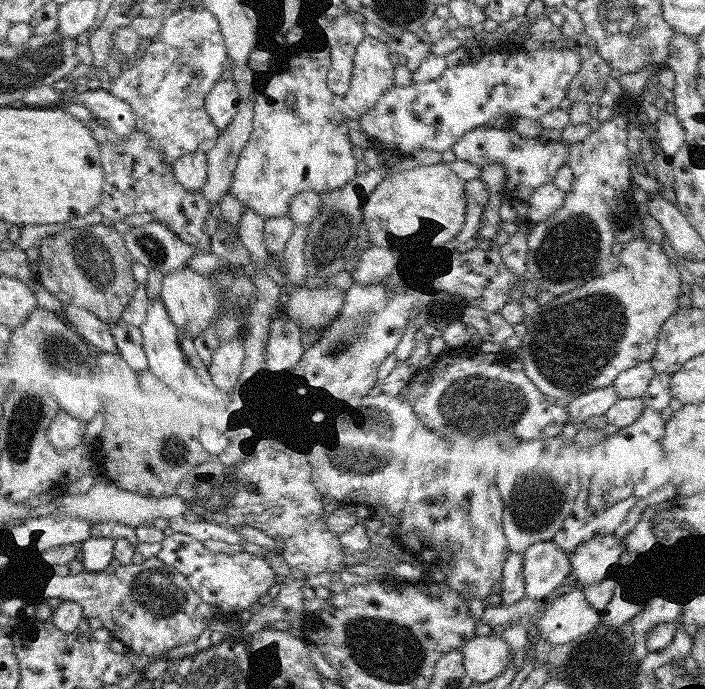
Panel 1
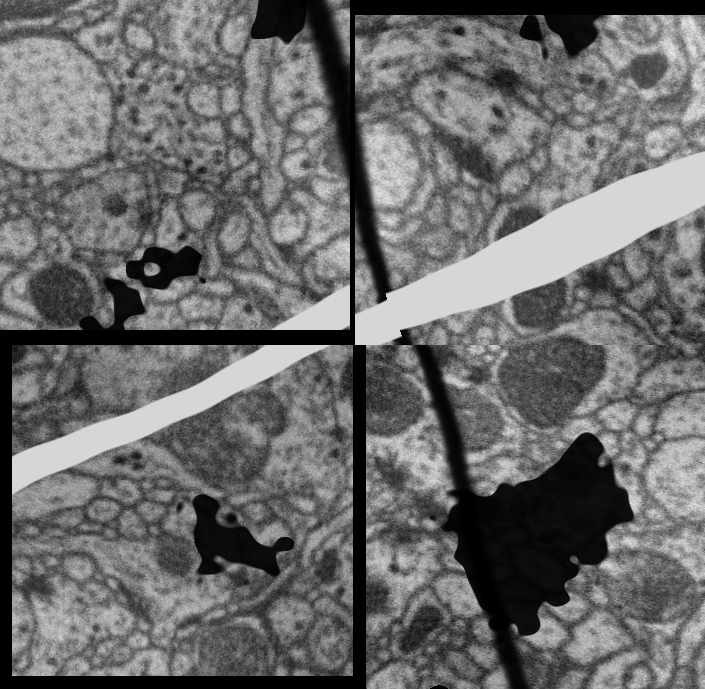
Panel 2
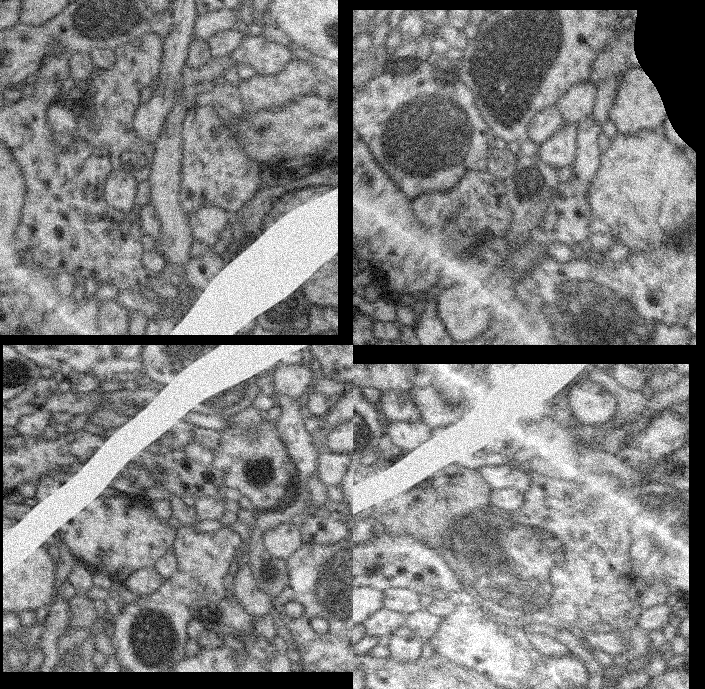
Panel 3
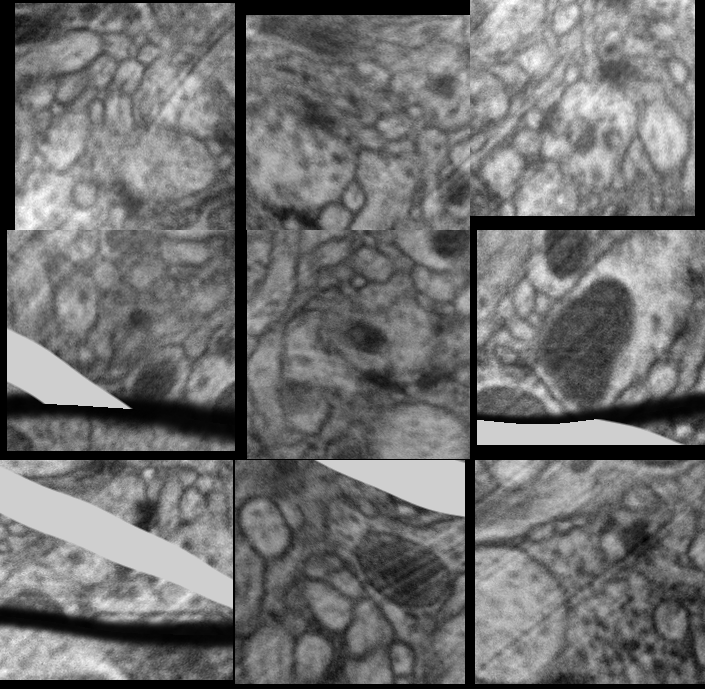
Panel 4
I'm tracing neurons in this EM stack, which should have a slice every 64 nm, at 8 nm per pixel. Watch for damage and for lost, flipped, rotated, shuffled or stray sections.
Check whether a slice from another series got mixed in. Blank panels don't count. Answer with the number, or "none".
none

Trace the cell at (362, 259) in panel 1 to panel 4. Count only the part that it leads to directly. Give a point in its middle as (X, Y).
(191, 253)

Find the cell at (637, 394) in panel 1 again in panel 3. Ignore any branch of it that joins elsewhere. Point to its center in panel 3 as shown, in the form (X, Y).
(577, 103)

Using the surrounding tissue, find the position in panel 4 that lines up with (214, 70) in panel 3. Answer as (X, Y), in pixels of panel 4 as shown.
(326, 278)

